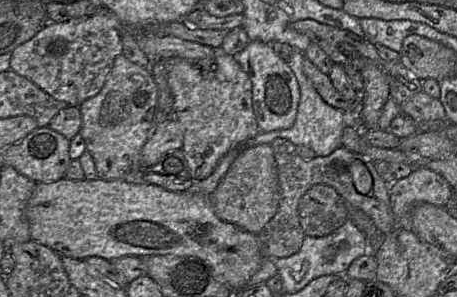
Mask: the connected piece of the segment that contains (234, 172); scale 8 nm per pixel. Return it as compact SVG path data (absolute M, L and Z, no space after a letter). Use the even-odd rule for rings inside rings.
M270 144L246 148L232 162L229 170L210 195L215 215L245 231L257 235L275 215L279 206L277 167Z

